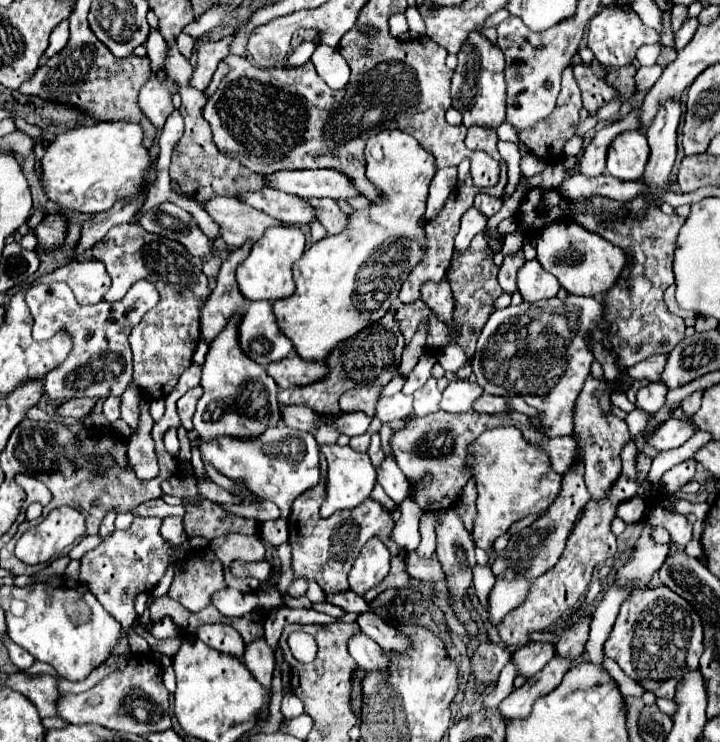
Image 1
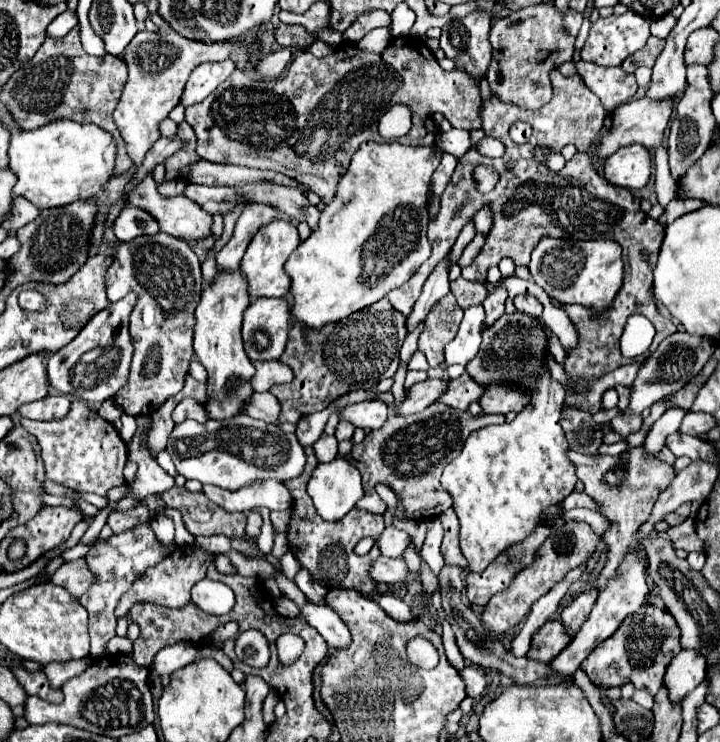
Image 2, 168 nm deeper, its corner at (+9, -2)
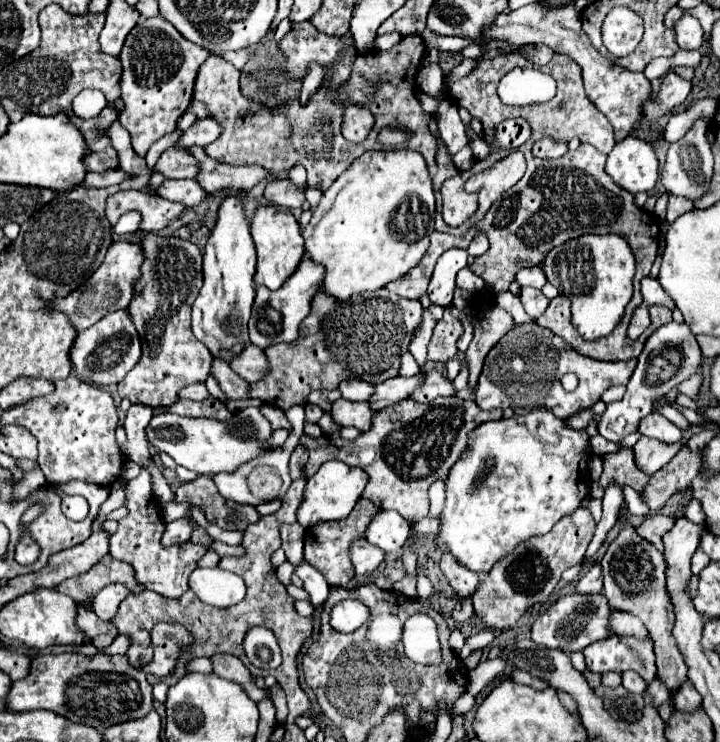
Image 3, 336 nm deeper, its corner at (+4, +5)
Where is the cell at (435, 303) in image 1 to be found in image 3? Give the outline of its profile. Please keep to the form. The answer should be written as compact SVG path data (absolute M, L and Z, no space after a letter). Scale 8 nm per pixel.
M436 324L432 340L428 344L428 358L434 362L446 362L448 358L456 358L456 342L462 332L462 324Z

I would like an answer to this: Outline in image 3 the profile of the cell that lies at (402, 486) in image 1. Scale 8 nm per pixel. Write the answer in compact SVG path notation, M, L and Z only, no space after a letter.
M380 512L376 528L366 530L366 540L384 552L396 552L408 538L410 524L398 512Z

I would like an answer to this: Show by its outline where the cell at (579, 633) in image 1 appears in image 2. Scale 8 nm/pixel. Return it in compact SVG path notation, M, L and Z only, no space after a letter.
M591 589L591 591L585 591L585 593L577 595L561 613L563 625L567 625L573 631L581 629L581 625L589 617L589 609L593 609L593 601L597 601L597 593L599 593L597 589Z

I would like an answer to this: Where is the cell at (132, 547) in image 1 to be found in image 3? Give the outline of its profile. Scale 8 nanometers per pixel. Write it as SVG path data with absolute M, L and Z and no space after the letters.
M174 520L170 524L166 524L166 530L162 534L162 546L172 546L172 544L180 544L180 542L188 542L190 540L190 532L192 526L188 520Z

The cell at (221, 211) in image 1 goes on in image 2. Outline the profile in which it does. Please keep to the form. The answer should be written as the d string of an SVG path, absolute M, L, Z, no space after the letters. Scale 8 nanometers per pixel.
M151 173L125 197L127 205L133 205L133 207L139 207L139 209L145 209L153 219L157 219L159 223L159 231L163 233L169 233L173 237L179 237L179 239L203 239L207 235L211 235L211 215L205 213L205 209L201 209L195 201L189 201L187 197L179 195L179 197L173 197L173 199L167 199L167 197L161 197L157 193L157 183L155 179L151 177Z

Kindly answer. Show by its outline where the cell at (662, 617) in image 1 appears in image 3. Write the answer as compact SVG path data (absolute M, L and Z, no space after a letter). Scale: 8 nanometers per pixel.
M610 636L598 640L582 652L586 656L586 666L590 672L638 672L648 684L656 678L656 664L654 664L654 640L648 636L644 640L622 640L618 636Z

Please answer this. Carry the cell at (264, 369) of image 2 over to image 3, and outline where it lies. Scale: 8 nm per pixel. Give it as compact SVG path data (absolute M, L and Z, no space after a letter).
M248 346L240 358L236 358L232 362L232 368L236 374L240 374L244 380L248 382L258 382L262 380L268 370L270 370L270 364L268 364L268 358L264 354L264 350L260 350L258 346Z

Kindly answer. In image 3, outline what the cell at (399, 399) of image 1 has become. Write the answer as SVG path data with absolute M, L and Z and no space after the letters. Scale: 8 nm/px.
M336 400L332 404L332 420L336 420L342 426L354 426L360 432L370 430L374 418L374 410L368 402L350 402L350 400Z

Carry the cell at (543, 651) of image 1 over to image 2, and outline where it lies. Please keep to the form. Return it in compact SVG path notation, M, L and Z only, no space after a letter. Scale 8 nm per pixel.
M559 619L547 621L533 635L531 649L527 655L531 659L551 663L565 649L565 645L569 645L569 641L573 641L573 637L575 637L575 633L571 629L565 629L565 625L561 625Z

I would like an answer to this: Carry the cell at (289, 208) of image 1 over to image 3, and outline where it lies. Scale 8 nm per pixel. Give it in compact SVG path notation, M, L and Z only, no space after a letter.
M166 180L160 186L158 196L172 202L182 202L186 206L200 206L208 200L208 192L196 180Z

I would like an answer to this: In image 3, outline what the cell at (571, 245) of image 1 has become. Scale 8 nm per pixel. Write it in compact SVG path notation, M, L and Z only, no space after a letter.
M586 234L568 240L560 246L554 246L546 254L542 270L546 274L546 280L572 302L572 322L582 338L602 338L610 334L620 322L626 302L630 302L632 296L634 278L634 254L622 236Z

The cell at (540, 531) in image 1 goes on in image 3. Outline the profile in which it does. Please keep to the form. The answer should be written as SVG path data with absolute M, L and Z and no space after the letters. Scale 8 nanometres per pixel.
M472 596L464 598L462 602L456 602L454 612L452 612L452 624L454 626L462 626L464 622L468 622L470 618L474 618L474 608L472 608Z

